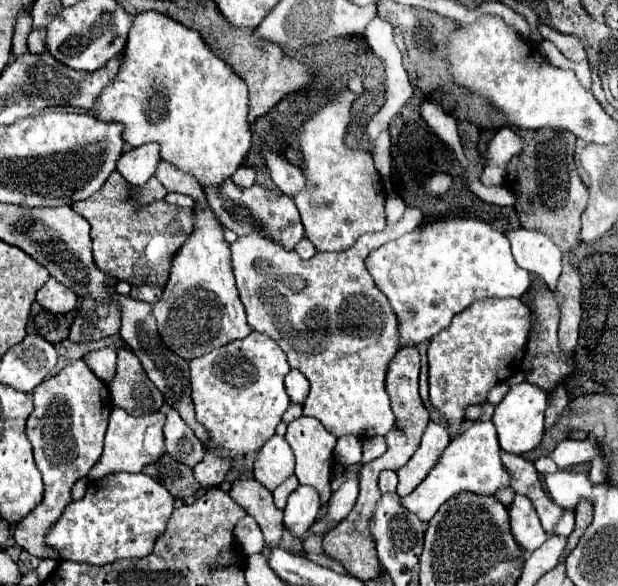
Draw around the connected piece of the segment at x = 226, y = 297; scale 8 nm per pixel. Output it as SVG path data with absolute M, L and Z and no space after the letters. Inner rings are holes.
M164 162L162 166L158 166L156 178L168 190L180 190L182 194L188 194L194 200L198 200L198 208L194 208L194 232L176 252L170 266L170 280L164 288L162 298L154 304L154 318L158 322L162 340L172 350L182 354L182 358L192 360L214 348L246 338L252 332L252 328L248 330L246 312L236 290L236 282L232 274L232 254L230 254L230 244L224 238L224 224L210 210L202 186L192 176L174 168L170 162ZM170 324L176 324L176 326L170 326ZM178 324L192 324L192 326L188 330L182 330L182 328L178 330ZM168 332L186 332L184 336L188 338L184 338L184 342L188 344L180 346L180 342L174 342L176 338L172 338L180 334L168 334Z

